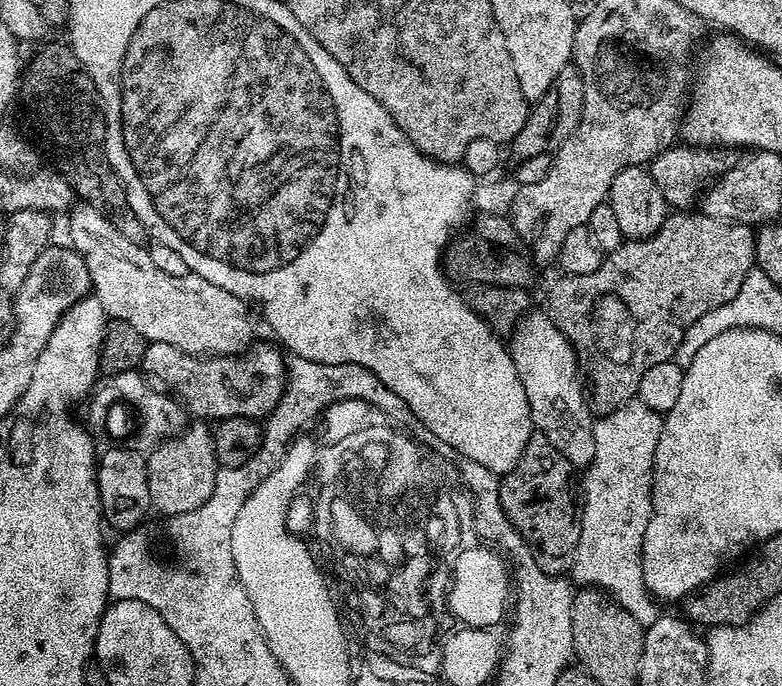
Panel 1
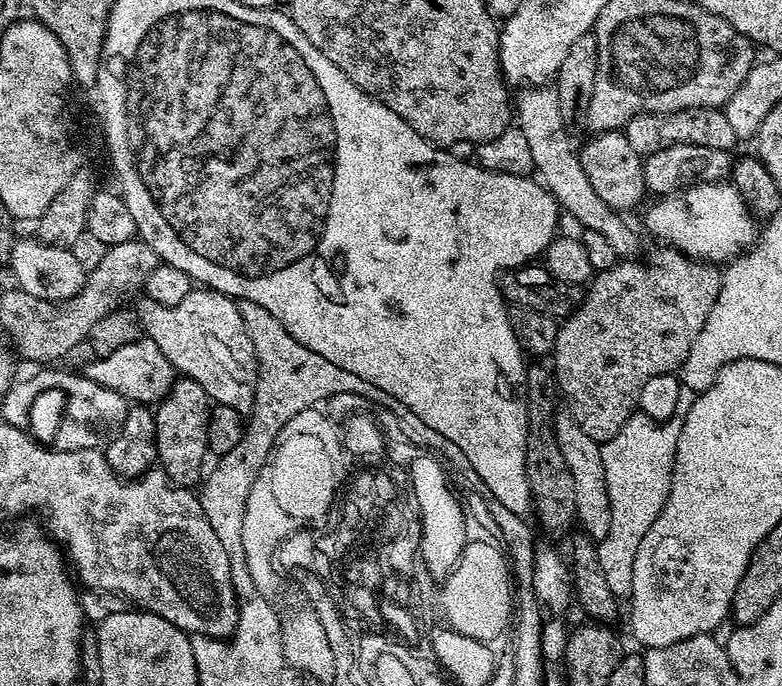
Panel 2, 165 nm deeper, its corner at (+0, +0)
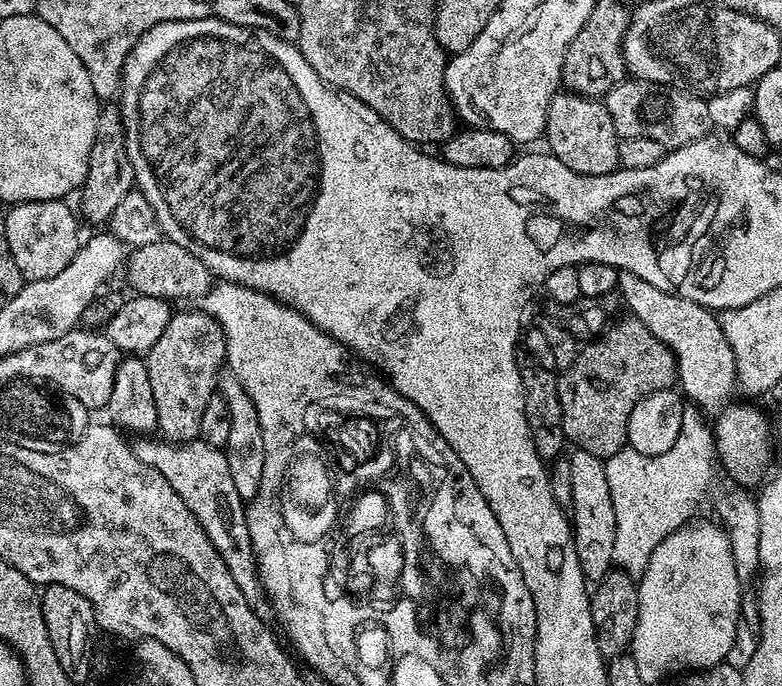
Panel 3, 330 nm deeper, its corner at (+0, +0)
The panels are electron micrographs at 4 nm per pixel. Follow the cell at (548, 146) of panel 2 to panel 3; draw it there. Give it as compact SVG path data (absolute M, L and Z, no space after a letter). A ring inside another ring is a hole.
M629 272L619 273L617 289L625 307L630 308L631 312L629 313L635 319L640 320L656 338L675 354L677 381L683 395L705 413L716 414L723 411L731 401L730 396L733 390L736 390L737 383L734 352L730 350L730 344L722 333L719 317L711 309L701 306L700 303L659 290L656 286L644 282L642 278L638 278L636 274Z

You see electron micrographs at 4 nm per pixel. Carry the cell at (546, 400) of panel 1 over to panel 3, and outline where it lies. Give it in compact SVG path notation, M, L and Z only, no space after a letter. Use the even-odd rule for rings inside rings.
M576 448L568 456L571 467L571 493L573 495L573 512L570 515L574 550L578 550L578 562L582 566L582 574L589 582L599 582L604 575L613 571L614 565L614 502L610 498L610 485L606 483L606 470L601 457L590 454L586 450Z

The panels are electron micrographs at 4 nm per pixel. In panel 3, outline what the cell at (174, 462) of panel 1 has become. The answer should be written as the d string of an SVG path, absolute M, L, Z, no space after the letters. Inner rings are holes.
M199 310L173 314L162 338L146 354L150 390L154 390L154 406L158 406L156 426L163 439L172 444L200 439L202 413L217 391L220 367L225 367L227 354L224 331L213 316Z

